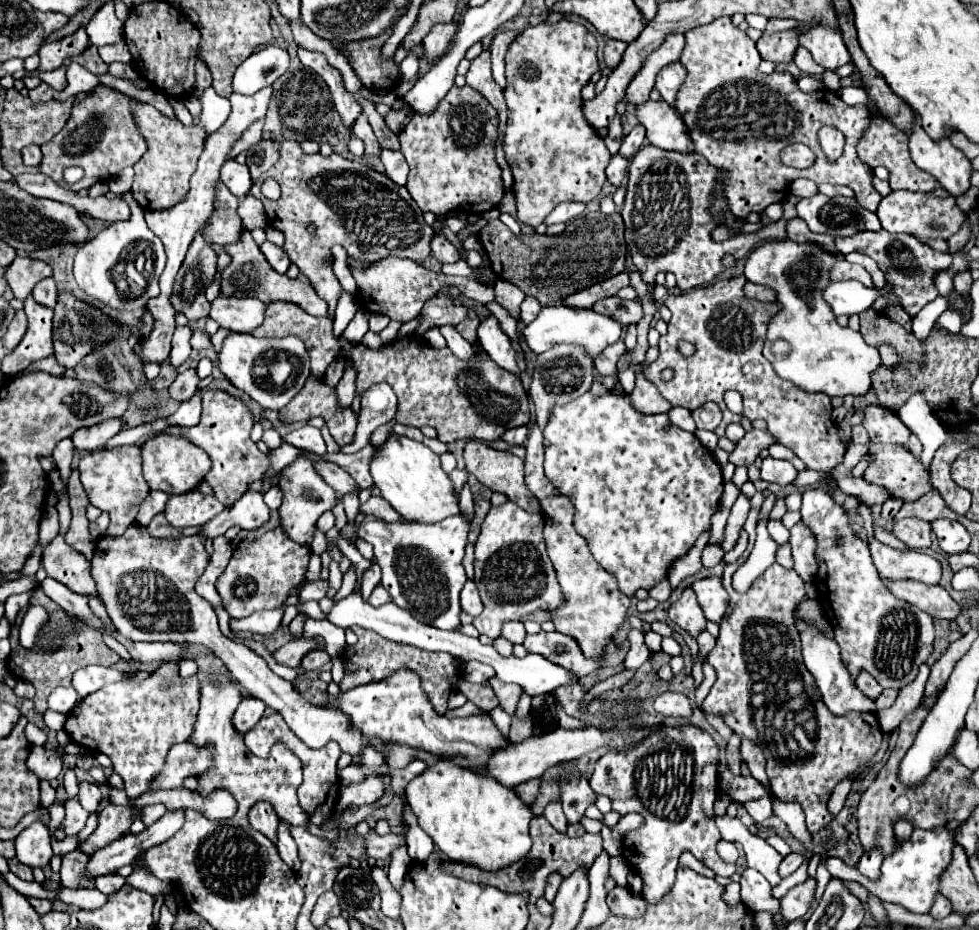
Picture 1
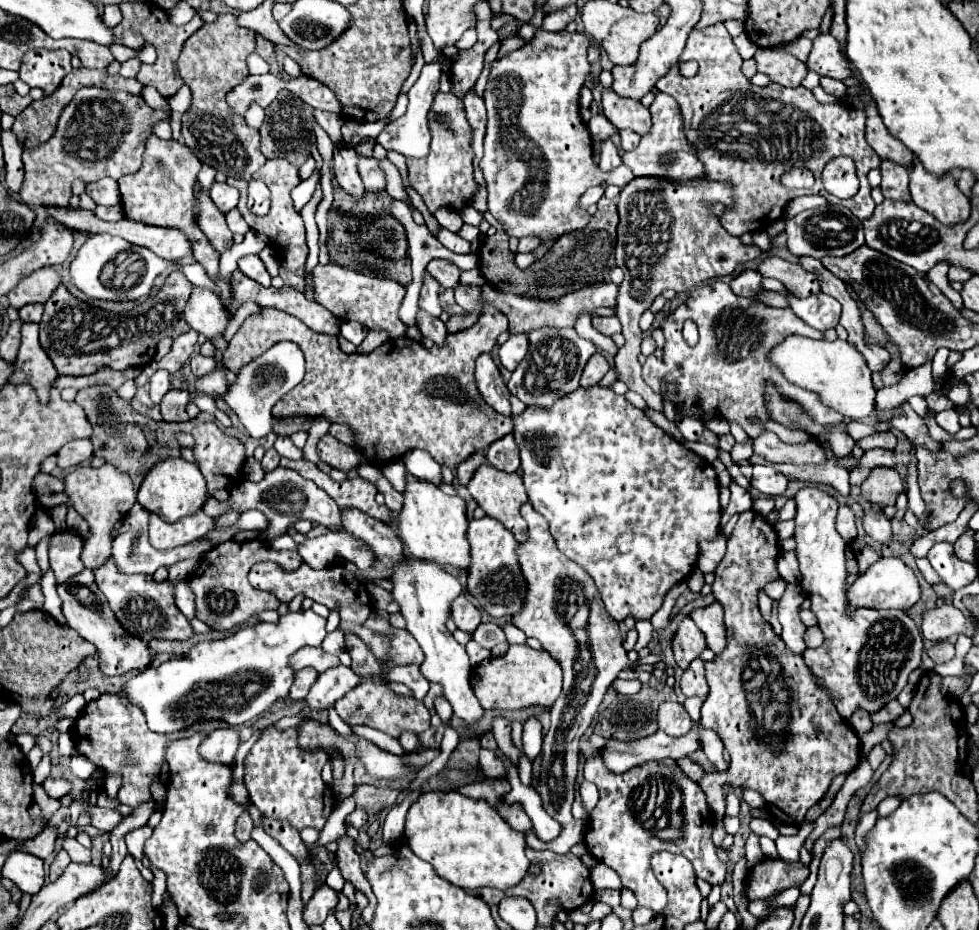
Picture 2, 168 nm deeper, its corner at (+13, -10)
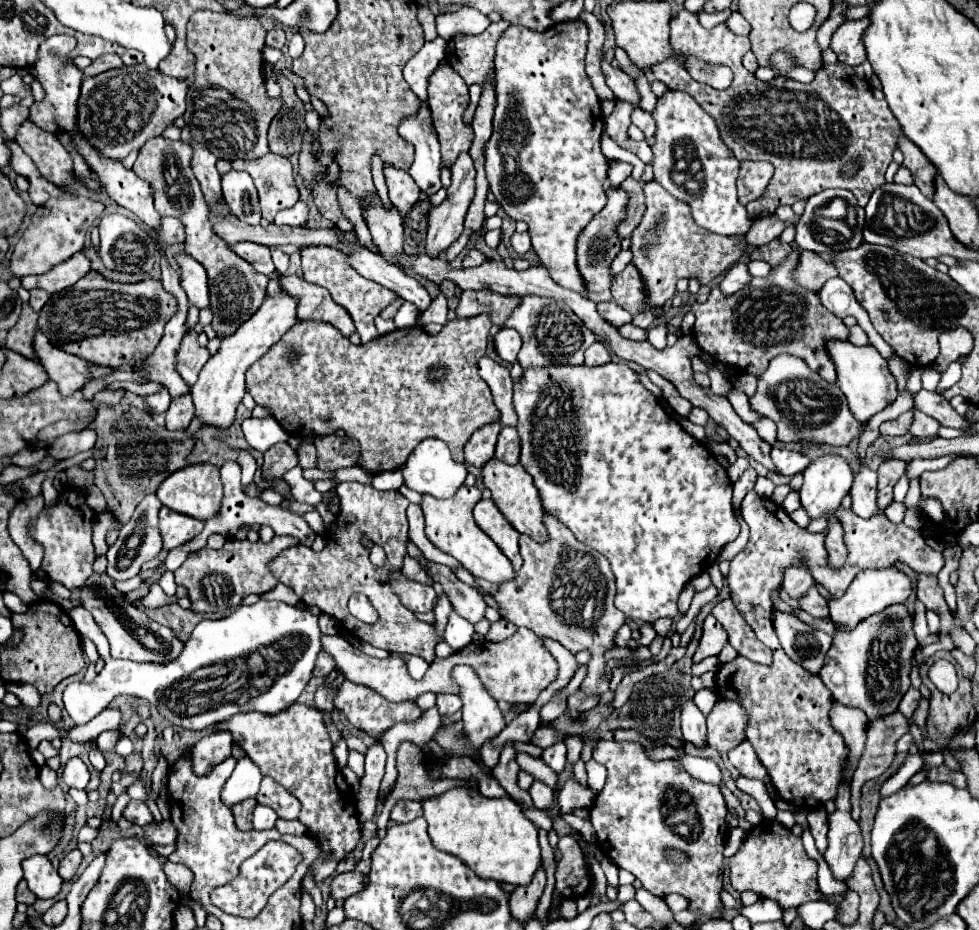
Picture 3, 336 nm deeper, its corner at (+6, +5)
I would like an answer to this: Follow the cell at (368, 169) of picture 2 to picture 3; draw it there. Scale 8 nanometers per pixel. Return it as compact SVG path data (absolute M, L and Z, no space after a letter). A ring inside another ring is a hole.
M388 166L388 168L384 168L384 176L386 176L390 200L392 200L392 204L398 208L402 220L406 220L408 212L410 212L412 206L418 202L420 188L416 186L416 182L412 180L412 176L410 176L408 172L394 170L394 168Z

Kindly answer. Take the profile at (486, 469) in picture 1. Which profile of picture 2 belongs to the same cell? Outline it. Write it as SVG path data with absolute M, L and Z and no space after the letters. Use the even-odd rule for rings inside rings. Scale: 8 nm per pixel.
M483 463L479 469L475 469L469 485L467 485L471 497L479 503L479 507L493 519L501 521L513 535L517 541L527 541L527 523L523 521L519 507L527 501L527 493L525 487L521 483L521 475L519 473L505 473L505 471L497 471L495 467Z

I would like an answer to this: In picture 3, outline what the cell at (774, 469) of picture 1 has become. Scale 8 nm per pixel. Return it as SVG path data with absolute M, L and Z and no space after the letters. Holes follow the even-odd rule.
M772 448L772 462L774 462L774 466L778 468L780 474L794 476L794 474L800 474L808 468L810 458L806 454L792 452L792 450L786 450L786 448Z

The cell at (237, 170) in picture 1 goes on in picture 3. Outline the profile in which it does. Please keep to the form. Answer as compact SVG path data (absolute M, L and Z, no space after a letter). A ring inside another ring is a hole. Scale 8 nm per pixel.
M230 170L222 176L222 196L230 206L232 214L242 222L256 226L262 220L262 210L258 206L258 192L248 172Z

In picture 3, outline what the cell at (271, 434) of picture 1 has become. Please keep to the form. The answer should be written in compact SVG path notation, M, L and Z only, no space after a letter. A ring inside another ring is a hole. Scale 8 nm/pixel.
M280 442L268 452L264 452L264 464L262 464L262 476L266 480L270 478L282 478L290 468L298 464L298 454L292 450L288 442Z

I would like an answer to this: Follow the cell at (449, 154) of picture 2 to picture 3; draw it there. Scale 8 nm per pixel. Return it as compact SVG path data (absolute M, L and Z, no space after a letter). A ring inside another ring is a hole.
M448 64L438 66L428 78L428 104L430 104L430 110L434 112L434 126L438 130L438 140L442 146L442 166L450 166L460 152L470 150L474 134L472 134L472 128L466 126L462 120L468 100L470 100L468 86L464 84L464 80L460 80L460 76L456 76L456 72Z

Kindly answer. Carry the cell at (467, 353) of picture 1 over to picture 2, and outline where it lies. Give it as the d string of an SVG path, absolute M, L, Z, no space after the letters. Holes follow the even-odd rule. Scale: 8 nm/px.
M419 311L417 313L417 321L419 321L419 331L421 331L423 337L431 339L437 347L445 345L447 331L445 331L445 325L443 325L441 319L435 319L435 317L427 315L425 311Z

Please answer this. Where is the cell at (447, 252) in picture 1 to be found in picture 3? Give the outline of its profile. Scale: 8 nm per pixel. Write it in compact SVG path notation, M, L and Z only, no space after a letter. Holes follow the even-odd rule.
M470 250L468 252L468 256L464 258L464 262L462 262L462 266L480 266L480 264L484 264L484 262L488 262L488 256L486 254L482 254L480 250Z

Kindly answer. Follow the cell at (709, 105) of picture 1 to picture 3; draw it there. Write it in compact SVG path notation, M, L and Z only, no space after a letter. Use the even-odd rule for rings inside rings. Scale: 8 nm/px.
M680 10L670 26L670 42L676 54L682 58L698 56L712 64L726 64L734 70L734 82L726 90L712 90L694 82L682 60L674 58L652 66L654 78L664 82L670 90L674 90L674 86L684 86L682 90L716 120L722 140L740 162L764 160L776 168L762 196L746 206L750 216L770 216L782 204L792 206L796 200L810 198L832 186L850 190L864 208L872 190L886 182L886 168L904 134L886 100L876 100L868 80L856 76L852 66L840 62L826 64L810 84L786 78L760 82L742 66L742 56L748 52L746 36L736 36L724 24L706 30L700 26L698 16L688 10ZM854 160L860 162L858 170L852 176L844 176L842 168Z

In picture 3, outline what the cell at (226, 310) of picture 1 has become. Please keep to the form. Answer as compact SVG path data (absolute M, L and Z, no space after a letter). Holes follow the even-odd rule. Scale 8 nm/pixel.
M178 254L176 262L180 266L180 286L188 294L190 304L198 308L208 308L210 298L208 298L208 278L204 266L200 266L188 254Z

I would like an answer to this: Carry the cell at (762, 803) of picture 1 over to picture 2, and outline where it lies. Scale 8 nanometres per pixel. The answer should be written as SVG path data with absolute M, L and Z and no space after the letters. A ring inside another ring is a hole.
M753 819L753 821L749 823L749 827L751 827L751 831L753 831L755 835L765 835L765 837L769 837L769 839L773 839L773 841L779 837L777 827L775 827L769 819Z

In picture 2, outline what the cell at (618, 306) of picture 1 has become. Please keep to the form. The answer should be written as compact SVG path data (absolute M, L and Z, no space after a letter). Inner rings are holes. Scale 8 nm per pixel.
M593 315L593 319L591 319L591 323L593 323L593 327L597 329L597 331L601 331L603 335L615 335L615 333L621 333L621 323L619 323L619 319L613 315L613 317L599 317L599 315Z

